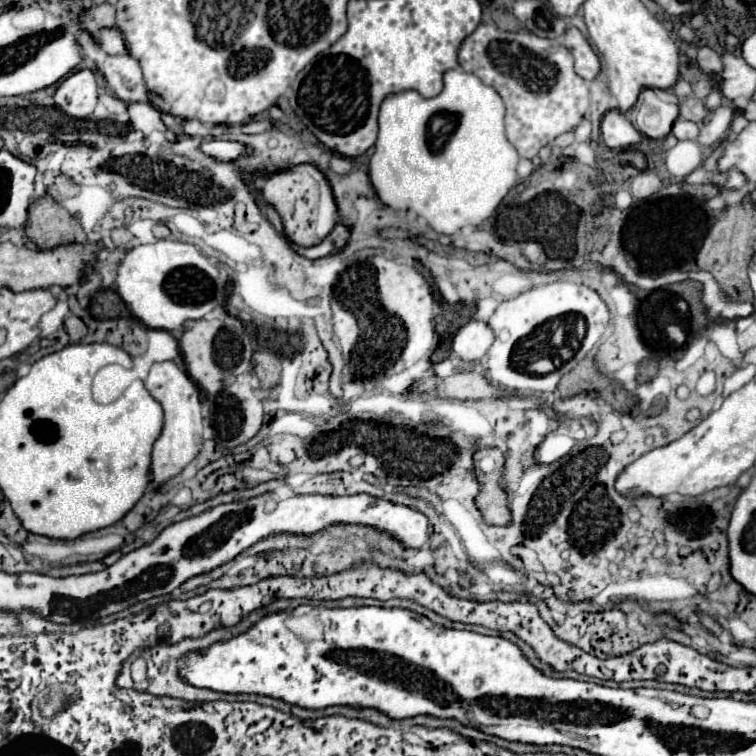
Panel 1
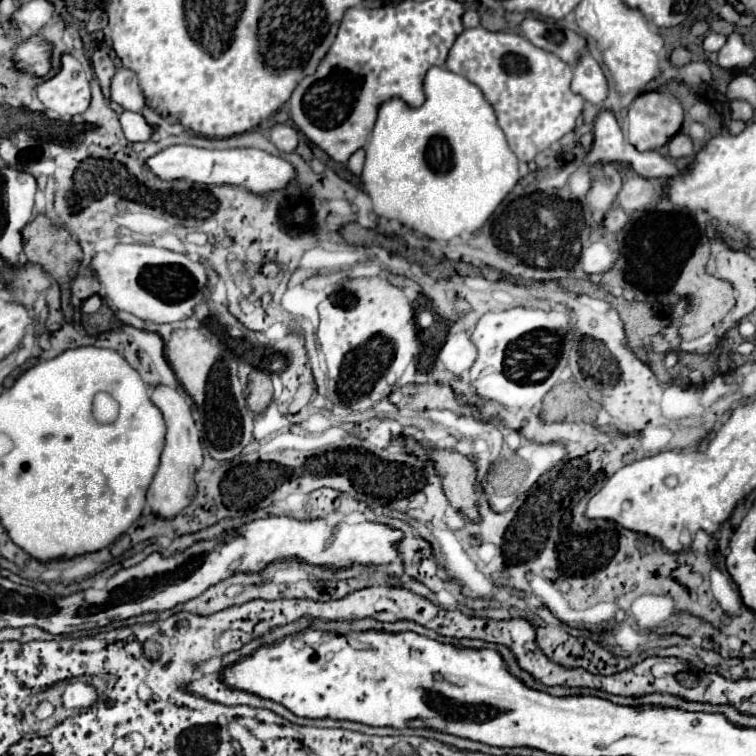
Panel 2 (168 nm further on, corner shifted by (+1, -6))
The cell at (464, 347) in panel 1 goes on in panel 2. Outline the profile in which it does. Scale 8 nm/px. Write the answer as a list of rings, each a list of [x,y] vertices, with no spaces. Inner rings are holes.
[[[461,331],[461,333],[451,333],[439,351],[439,363],[455,375],[463,375],[469,371],[477,359],[477,347],[473,347],[471,335]]]

